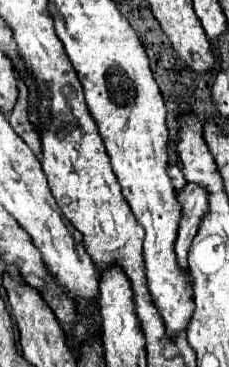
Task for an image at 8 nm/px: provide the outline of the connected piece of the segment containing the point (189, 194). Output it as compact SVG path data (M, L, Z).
M186 183L186 187L182 191L176 191L176 195L178 195L176 199L182 205L182 217L180 217L174 251L176 251L176 259L178 259L178 265L182 267L182 271L188 271L188 263L186 263L188 249L200 227L200 219L208 209L208 193L196 183Z

